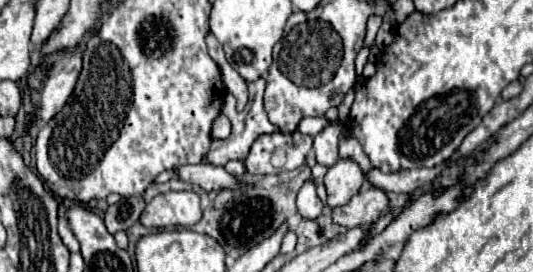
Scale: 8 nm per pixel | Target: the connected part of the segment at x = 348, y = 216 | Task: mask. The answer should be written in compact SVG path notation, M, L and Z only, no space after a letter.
M368 188L358 192L346 206L332 210L332 220L344 228L366 228L366 224L374 224L380 218L388 204L390 198L384 190Z

